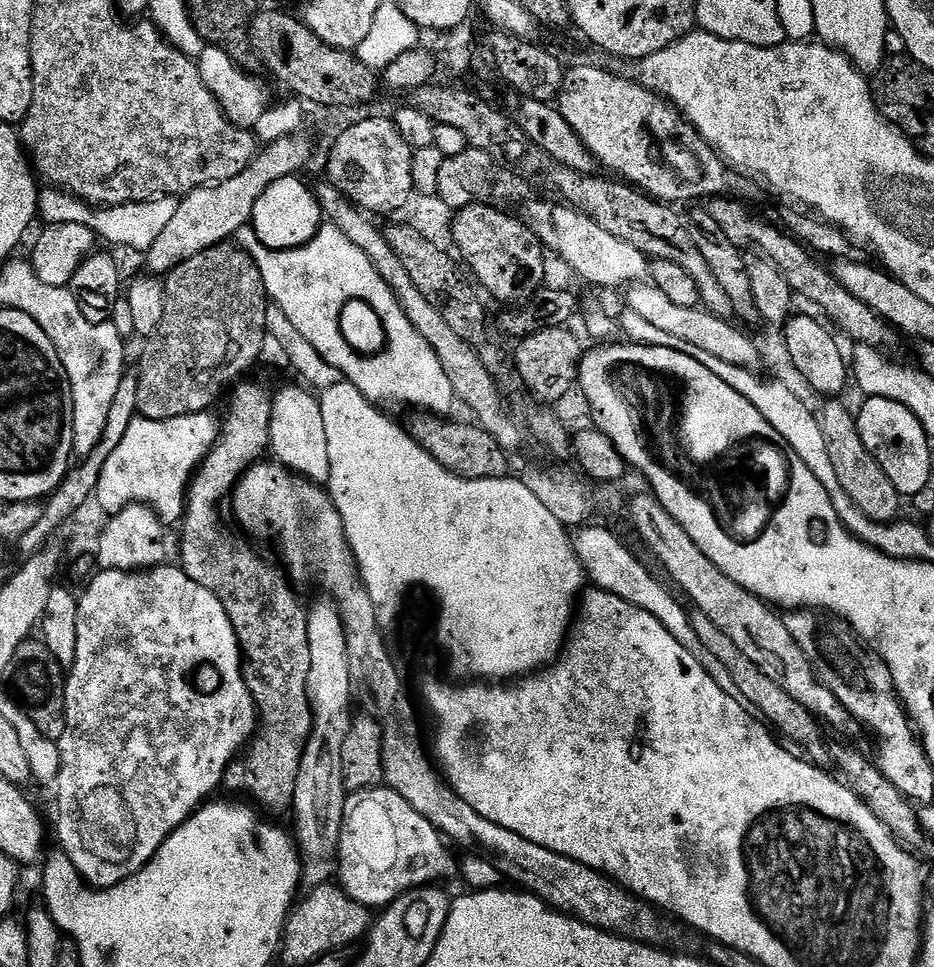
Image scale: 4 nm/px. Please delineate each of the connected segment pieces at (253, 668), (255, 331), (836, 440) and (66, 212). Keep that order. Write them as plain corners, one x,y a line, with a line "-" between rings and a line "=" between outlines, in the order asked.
237,383
231,389
233,392
228,400
228,413
222,416
221,434
199,467
192,473
184,501
183,519
178,524
180,530
178,564
187,576
198,582
198,586
208,588
219,598
234,626
236,636
240,639
244,681
258,709
258,727
239,755
244,760
244,791
240,796
259,806
265,813
287,813
292,806
294,786
298,786
298,766
302,766
302,754
312,733
312,703
306,690
306,682
310,674
308,608
300,605
295,592
297,589
283,567
275,568
274,565
267,564
262,557
248,552
247,546
239,544
230,533
223,532
224,524
220,521
220,500
229,499
232,489
243,476
244,471
254,464
261,463
270,448
268,431
272,417
273,393
267,392
260,384
244,383
=
235,243
215,244
167,273
164,297
166,310
162,322
158,322
158,330
153,336
147,337
145,344
148,345
140,356
138,367
137,413
152,420
209,411
224,387
235,385
243,372
257,366
263,339
268,335
266,312
270,301
262,274
251,254
=
840,402
825,403
828,405
825,406
824,413
819,413
818,419
822,426
822,434
826,438
826,450
830,450
830,462
838,474
838,482
842,482
842,490
850,494
854,506
858,506
862,514
866,514
878,524
895,521
902,497
890,482
890,478
886,478
886,470
882,470
882,466
878,466
870,450
862,446
855,415
851,411
848,413
842,405
836,403
=
45,187
38,196
38,216
45,225
49,224
81,224
95,232
101,241
117,244
120,248
133,248
140,254
147,253
150,246
162,234
162,229
178,214
180,200
175,196
160,196
156,200
148,200
145,204
119,204
113,208
101,208
80,200
69,192
61,192
58,188

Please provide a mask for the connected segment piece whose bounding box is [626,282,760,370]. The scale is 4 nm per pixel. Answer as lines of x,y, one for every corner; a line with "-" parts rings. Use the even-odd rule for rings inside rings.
637,282
627,289
628,304
627,311
641,315
646,318
646,322
651,322
658,330
670,334
670,338
682,338
682,342
690,342
698,350
706,354
714,354
714,358
722,358
722,362
730,362
730,366
739,368
759,369
760,352
756,349
756,344
743,332
743,327
729,322
721,316
716,316
713,312
697,306
677,306
670,302
662,290
658,290
651,282

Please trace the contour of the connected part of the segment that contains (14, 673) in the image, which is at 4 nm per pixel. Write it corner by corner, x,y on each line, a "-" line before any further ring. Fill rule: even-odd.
39,639
24,640
22,646
18,646
18,650
10,662
7,679
12,680
12,689
10,689
12,699
27,714
30,722
34,722
34,726
38,726
38,730
42,730
42,734
46,734
49,740
59,741
64,729
66,672
56,661
54,654
50,654
48,647

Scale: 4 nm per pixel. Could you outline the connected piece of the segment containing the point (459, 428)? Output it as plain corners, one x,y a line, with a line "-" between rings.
416,414
412,421
406,424
406,427
409,432
411,432
412,437
414,437
419,444
425,448
425,450
433,456
437,462
439,462
443,468
446,470
450,470
455,476
461,476
462,478
466,478
467,480
502,480
505,479
509,475
508,472
508,460
510,460
509,453
504,451
502,446
498,446
498,442
494,442
494,438
489,432
487,432
484,428
477,426
475,423
469,422
469,424
459,424
456,420
448,420
452,418
445,418
440,414

